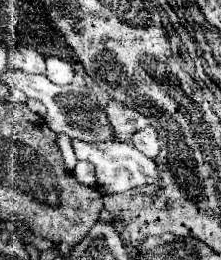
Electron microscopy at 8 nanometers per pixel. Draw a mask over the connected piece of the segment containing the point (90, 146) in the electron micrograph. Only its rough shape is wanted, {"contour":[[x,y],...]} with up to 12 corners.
{"contour":[[71,141],[102,194],[160,186],[156,162],[124,142]]}

